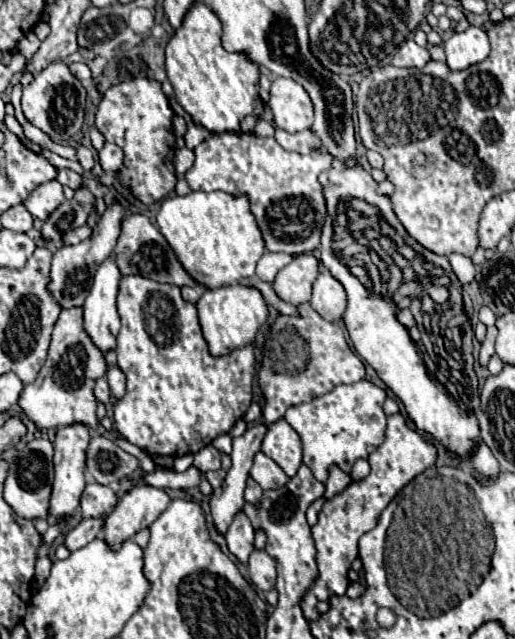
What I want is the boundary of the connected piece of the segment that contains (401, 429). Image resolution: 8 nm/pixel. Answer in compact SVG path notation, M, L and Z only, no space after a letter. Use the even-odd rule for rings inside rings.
M391 415L387 421L387 431L385 431L385 441L369 455L369 465L371 465L371 473L367 479L351 483L343 493L339 493L337 497L329 499L323 503L323 509L319 513L317 525L311 527L313 533L313 541L315 541L315 549L317 549L317 569L319 575L315 577L313 585L307 589L307 593L301 599L301 611L307 619L317 619L319 613L315 611L315 605L319 601L327 601L333 595L343 595L349 579L347 579L347 571L353 563L353 559L357 559L357 541L363 533L371 531L377 521L381 511L385 509L385 505L389 505L389 501L419 473L423 473L425 469L429 469L431 465L435 465L437 461L437 447L427 441L417 429L411 429L403 415Z

